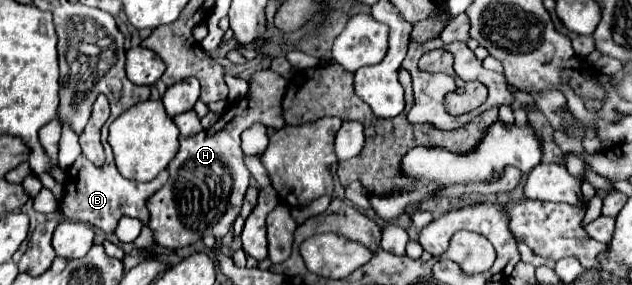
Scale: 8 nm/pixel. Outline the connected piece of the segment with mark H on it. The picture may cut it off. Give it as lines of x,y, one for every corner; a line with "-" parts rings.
263,69
253,73
247,81
247,95
229,105
215,125
193,137
179,137
181,147
167,167
167,183
147,199
147,209
151,215
149,227
159,247
179,249
199,241
205,235
225,237
237,219
251,177
243,161
245,155
241,151
241,133
255,123
261,123
273,131
285,125
281,117
281,101
287,91
285,79
271,69

